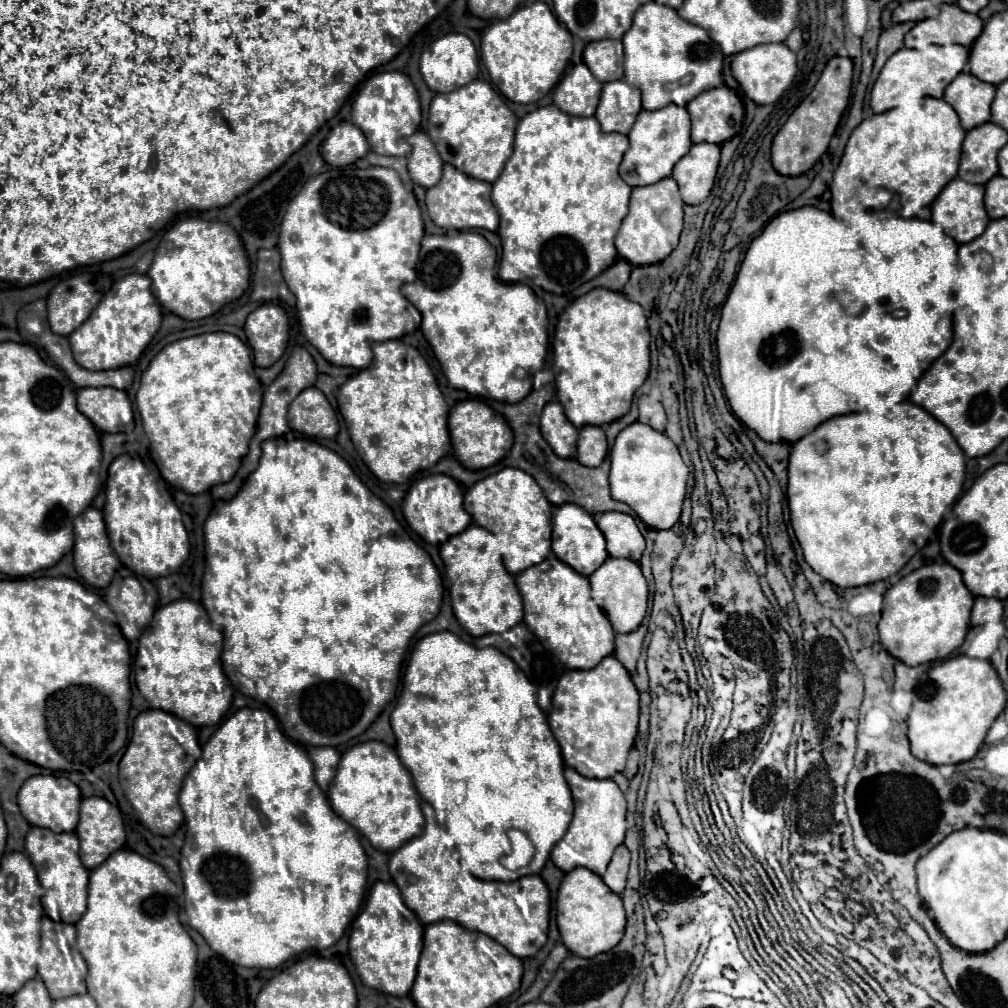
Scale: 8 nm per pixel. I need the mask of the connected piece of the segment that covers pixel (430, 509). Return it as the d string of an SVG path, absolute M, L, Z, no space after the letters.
M430 473L418 479L410 487L408 495L404 497L402 513L414 533L418 533L426 543L440 545L448 541L448 537L462 533L472 523L472 517L464 511L462 501L464 501L464 491L452 477L442 475L442 473Z

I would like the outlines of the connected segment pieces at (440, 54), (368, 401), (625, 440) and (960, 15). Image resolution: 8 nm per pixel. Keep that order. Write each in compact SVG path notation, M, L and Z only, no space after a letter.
M448 33L436 39L420 57L420 73L426 85L436 93L448 93L468 81L474 81L478 75L478 53L474 43L462 33Z
M384 341L374 345L374 361L370 367L350 377L338 391L338 409L348 425L350 439L370 471L384 483L406 483L418 471L430 469L450 451L448 437L448 405L438 383L422 359L422 355L402 341Z
M634 421L622 429L610 451L610 491L616 501L626 503L648 527L670 529L682 511L688 467L672 439L650 425Z
M944 3L940 5L940 13L936 17L916 23L908 31L904 43L906 47L914 47L916 43L934 43L934 45L958 43L970 47L970 43L974 43L980 33L982 33L982 19L978 15L964 13L958 5Z

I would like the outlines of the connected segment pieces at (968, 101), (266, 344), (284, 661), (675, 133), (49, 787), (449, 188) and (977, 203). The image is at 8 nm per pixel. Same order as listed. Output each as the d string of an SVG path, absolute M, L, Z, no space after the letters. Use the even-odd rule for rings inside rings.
M960 73L944 91L944 101L954 107L960 117L960 125L968 131L990 121L990 105L996 87L980 81L970 73Z
M260 305L244 325L256 367L274 365L288 347L288 315L278 305Z
M268 439L262 443L262 457L258 469L246 479L242 489L230 501L216 501L206 523L206 569L202 577L202 605L216 629L224 635L222 667L234 689L244 695L262 701L276 715L282 731L300 745L328 745L336 747L358 735L362 735L370 723L380 715L388 701L394 699L400 665L410 645L412 633L424 623L432 621L442 605L442 579L430 559L430 555L418 547L402 525L394 519L386 503L378 499L356 479L352 469L330 449L302 439Z
M668 105L656 111L640 111L636 123L628 133L628 139L630 139L630 149L624 153L624 159L620 163L620 177L630 187L652 185L664 177L670 177L676 161L680 161L692 147L690 115L686 107L678 105Z
M34 775L28 781L24 781L20 793L18 793L18 807L26 821L34 827L46 827L54 833L74 831L78 825L78 807L80 807L80 789L66 777L62 777L62 783L56 775Z
M444 165L444 175L438 185L426 189L426 207L430 219L442 227L442 229L498 229L498 213L496 207L490 201L492 183L474 179L462 171L458 171L454 165Z
M954 177L932 203L932 221L942 225L944 233L948 233L960 245L974 241L976 237L980 237L980 233L984 233L990 221L984 209L984 187L972 185L972 183L960 181L960 177Z

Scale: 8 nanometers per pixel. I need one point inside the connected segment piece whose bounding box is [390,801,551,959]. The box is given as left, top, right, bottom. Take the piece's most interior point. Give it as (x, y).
(427, 870)

